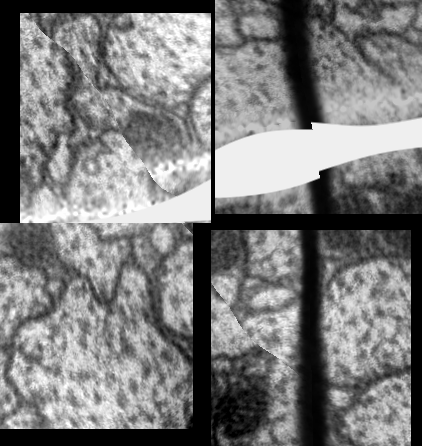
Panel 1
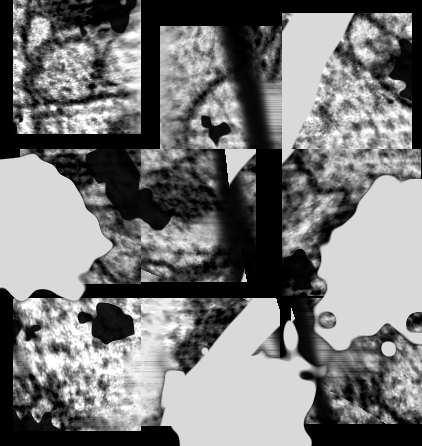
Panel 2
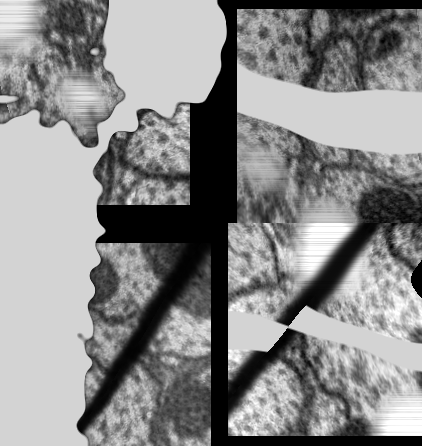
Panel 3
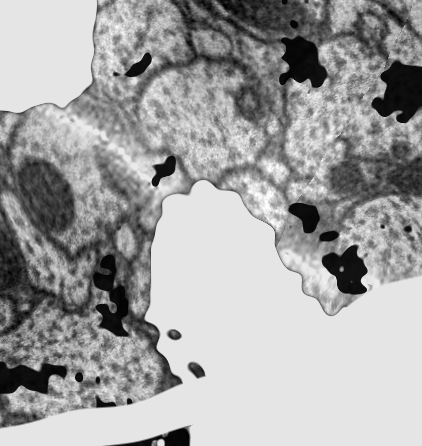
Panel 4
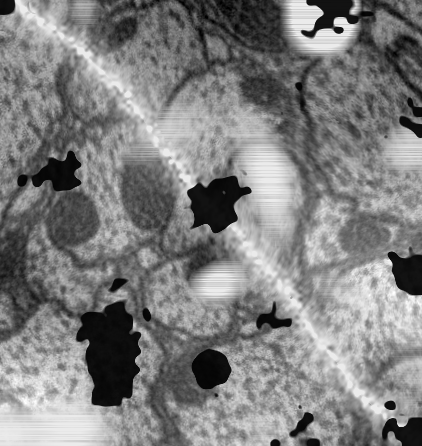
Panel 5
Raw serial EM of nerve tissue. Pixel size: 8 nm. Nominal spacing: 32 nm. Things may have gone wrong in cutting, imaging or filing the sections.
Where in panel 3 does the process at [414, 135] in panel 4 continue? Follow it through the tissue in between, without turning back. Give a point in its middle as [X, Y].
[378, 322]

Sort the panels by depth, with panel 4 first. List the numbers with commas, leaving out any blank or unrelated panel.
4, 1, 2, 3, 5

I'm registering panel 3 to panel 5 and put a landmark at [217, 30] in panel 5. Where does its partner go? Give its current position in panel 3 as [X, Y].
[287, 235]

